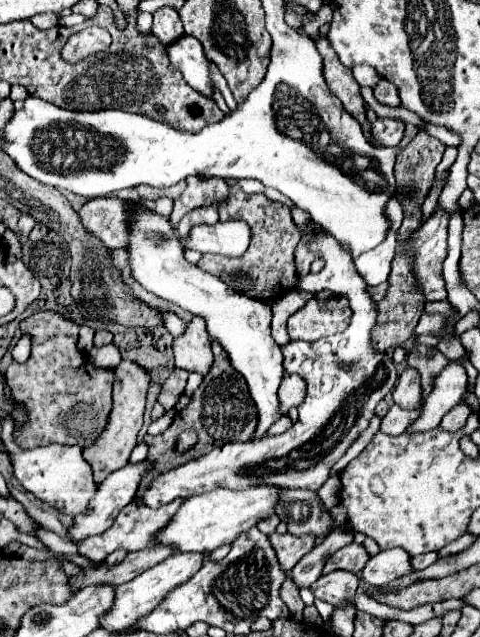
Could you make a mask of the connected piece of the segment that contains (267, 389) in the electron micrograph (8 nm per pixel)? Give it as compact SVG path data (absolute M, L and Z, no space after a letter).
M140 203L132 213L132 239L126 249L130 255L130 267L134 279L142 283L142 287L194 315L204 317L210 337L224 347L224 351L232 359L234 369L244 375L250 387L250 395L258 407L258 419L260 419L254 437L256 439L264 437L266 429L276 419L280 419L278 413L280 403L276 393L284 377L282 353L270 335L270 319L272 319L270 307L266 303L260 303L256 299L232 291L218 277L204 273L196 265L190 265L184 259L180 239L176 231L170 227L168 217L162 217Z

